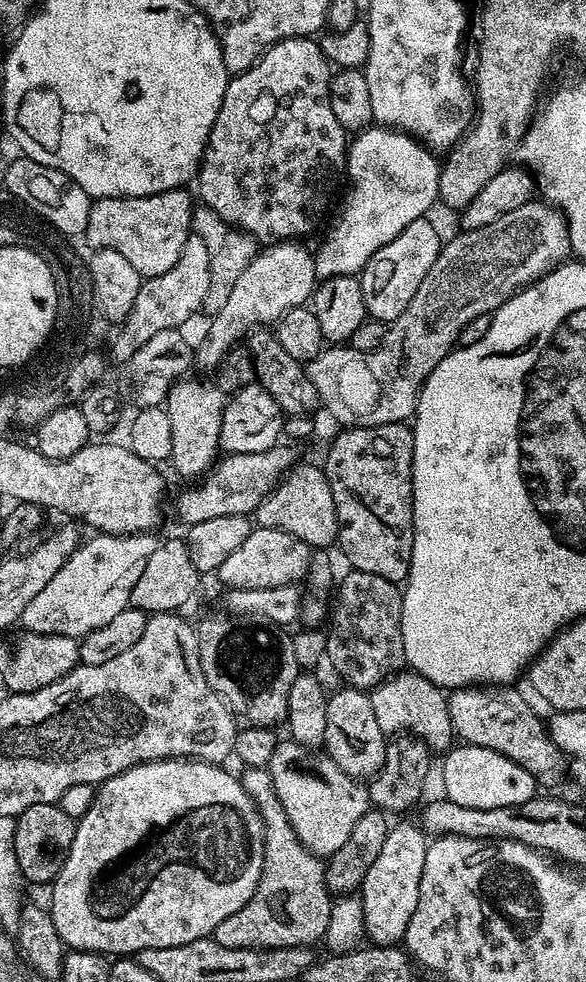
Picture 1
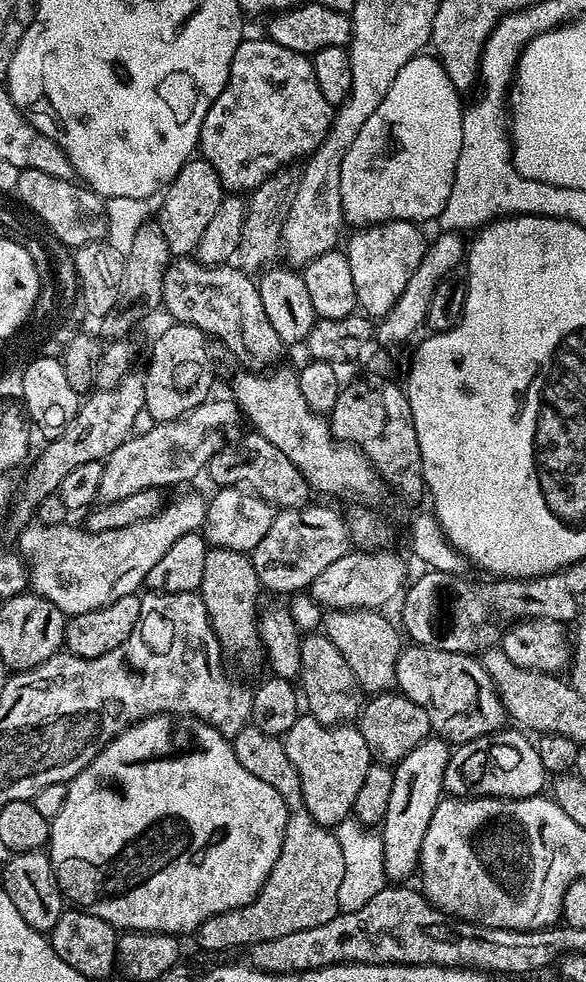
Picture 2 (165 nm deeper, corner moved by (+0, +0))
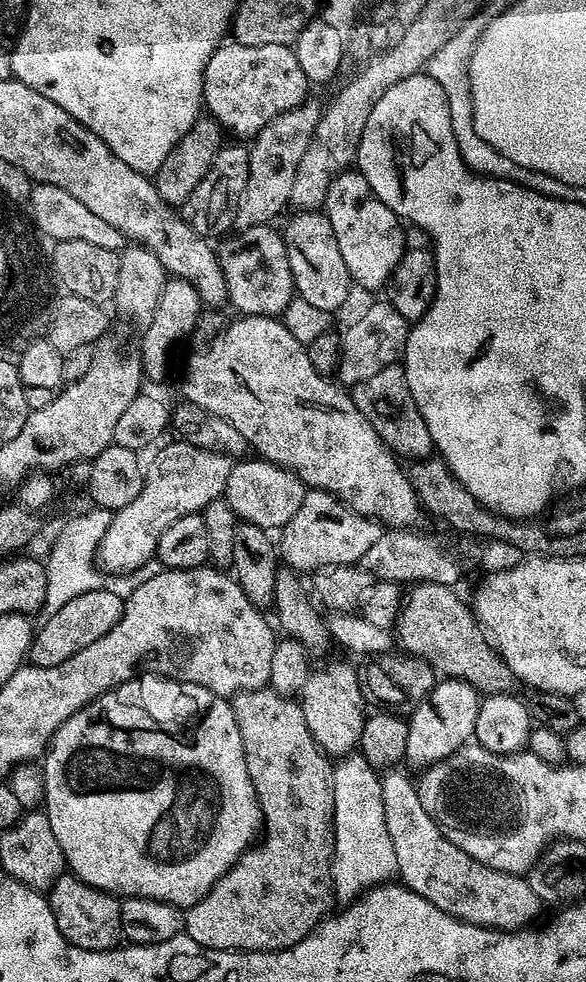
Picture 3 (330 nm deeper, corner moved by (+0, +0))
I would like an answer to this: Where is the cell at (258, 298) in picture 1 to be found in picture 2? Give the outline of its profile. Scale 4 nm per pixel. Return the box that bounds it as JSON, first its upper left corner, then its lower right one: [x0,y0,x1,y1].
[282,62,398,269]

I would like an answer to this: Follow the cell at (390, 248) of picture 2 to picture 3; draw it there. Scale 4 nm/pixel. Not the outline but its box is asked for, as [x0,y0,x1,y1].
[322,170,406,288]

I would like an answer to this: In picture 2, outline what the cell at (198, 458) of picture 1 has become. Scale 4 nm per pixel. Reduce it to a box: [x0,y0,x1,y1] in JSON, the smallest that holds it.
[143,322,214,422]

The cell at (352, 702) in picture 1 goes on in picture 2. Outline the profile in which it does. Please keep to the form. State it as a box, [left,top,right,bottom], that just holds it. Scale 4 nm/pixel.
[299,634,362,726]

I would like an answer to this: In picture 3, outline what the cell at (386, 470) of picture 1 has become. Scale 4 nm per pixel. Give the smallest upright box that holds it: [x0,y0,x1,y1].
[350,363,434,462]

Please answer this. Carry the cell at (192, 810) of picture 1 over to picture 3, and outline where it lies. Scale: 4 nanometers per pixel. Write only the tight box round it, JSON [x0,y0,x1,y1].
[42,674,262,910]

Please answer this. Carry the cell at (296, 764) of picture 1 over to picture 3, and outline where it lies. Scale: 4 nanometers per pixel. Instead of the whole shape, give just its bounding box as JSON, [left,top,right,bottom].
[298,660,366,758]

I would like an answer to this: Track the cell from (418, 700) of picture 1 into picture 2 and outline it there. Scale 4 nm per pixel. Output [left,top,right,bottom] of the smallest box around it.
[323,609,404,695]

